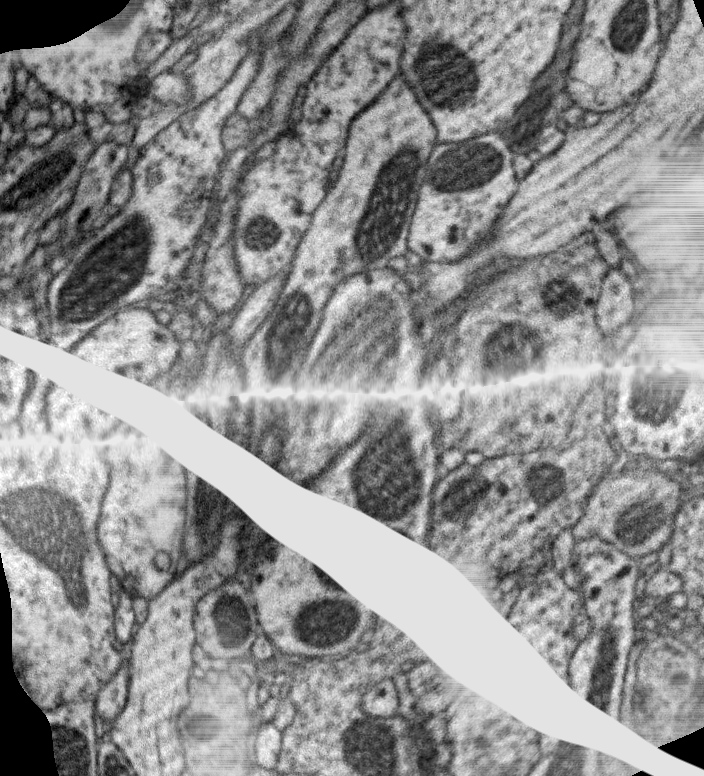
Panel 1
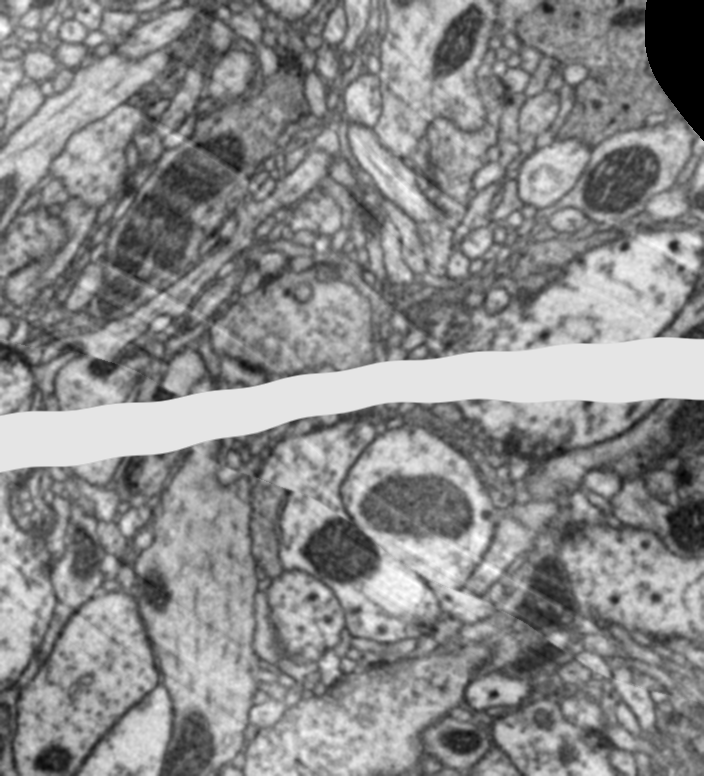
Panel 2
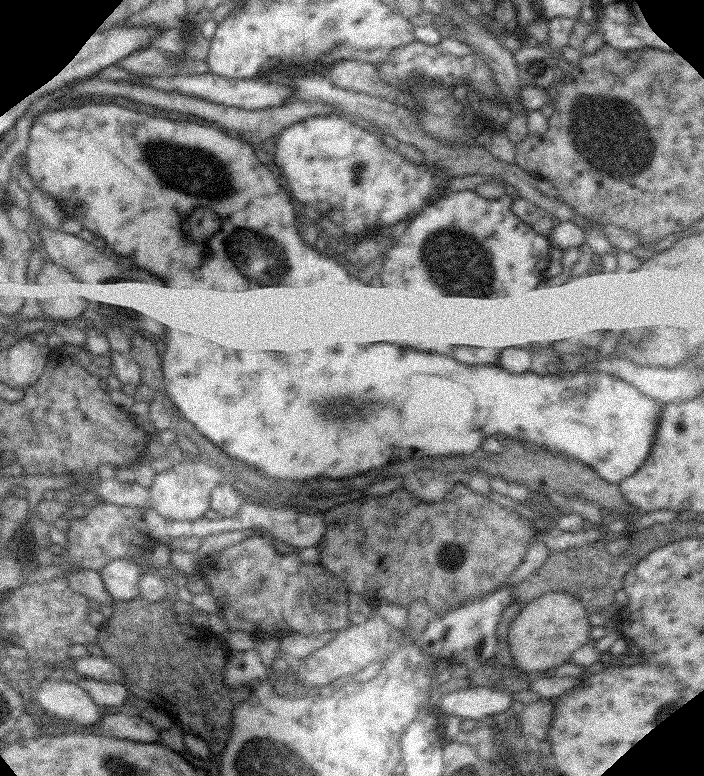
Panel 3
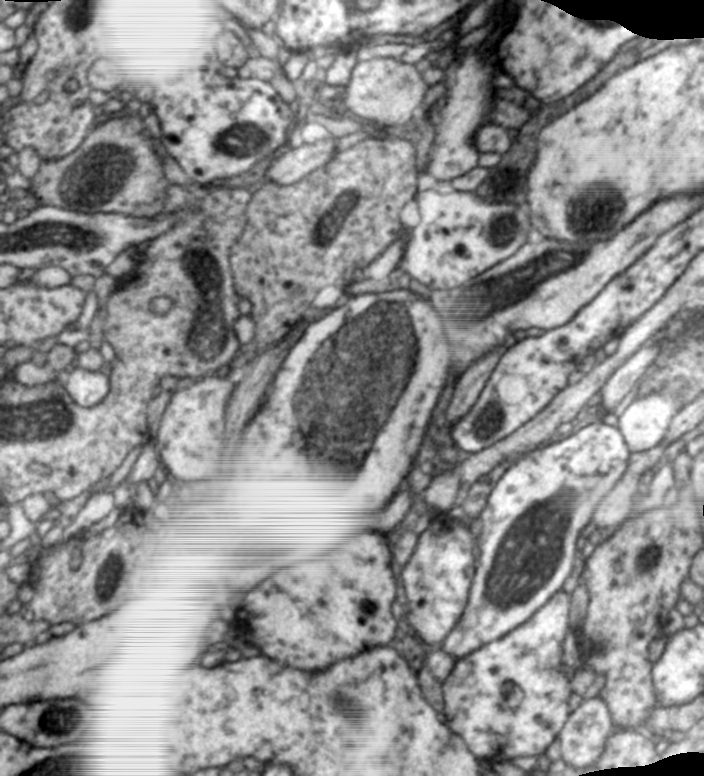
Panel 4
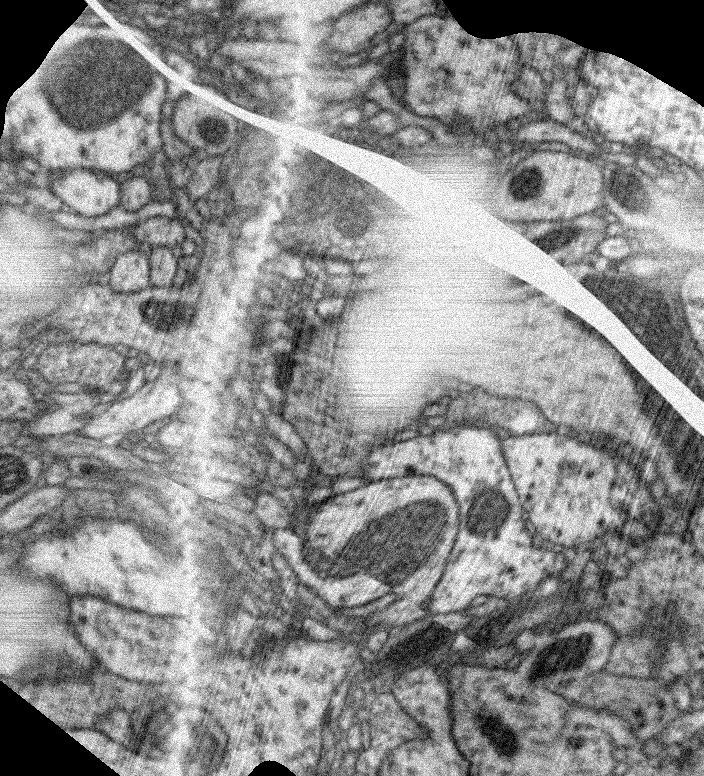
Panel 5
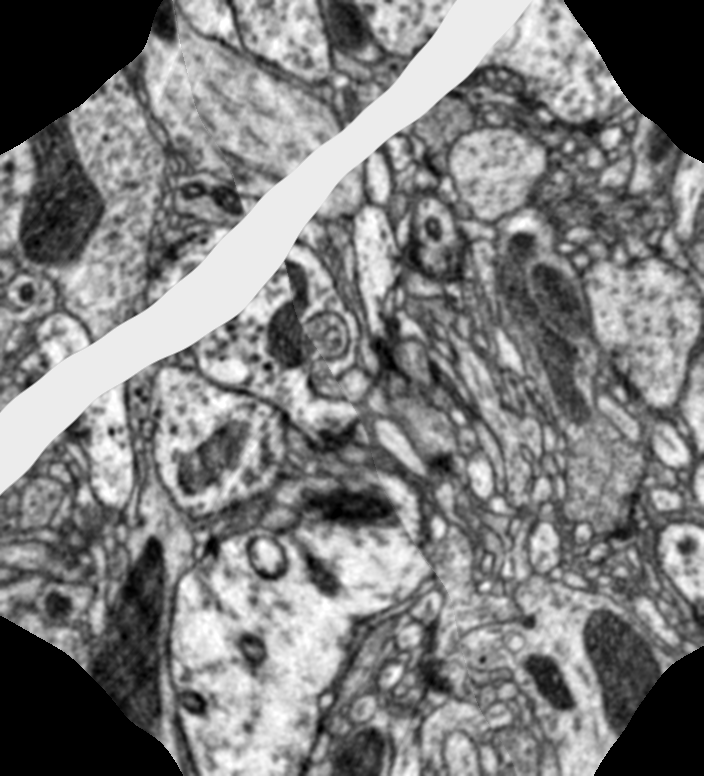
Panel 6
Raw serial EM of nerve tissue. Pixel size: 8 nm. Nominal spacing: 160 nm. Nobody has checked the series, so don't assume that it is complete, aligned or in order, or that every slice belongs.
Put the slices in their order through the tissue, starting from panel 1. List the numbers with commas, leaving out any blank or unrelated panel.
1, 4, 3, 6, 2, 5

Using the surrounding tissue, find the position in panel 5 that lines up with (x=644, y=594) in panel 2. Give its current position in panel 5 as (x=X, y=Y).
(x=283, y=742)

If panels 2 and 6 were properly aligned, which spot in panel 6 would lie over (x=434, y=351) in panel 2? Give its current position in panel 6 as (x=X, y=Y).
(x=329, y=539)

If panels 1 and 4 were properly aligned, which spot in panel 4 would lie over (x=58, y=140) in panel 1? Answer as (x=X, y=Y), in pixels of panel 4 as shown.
(x=663, y=555)

